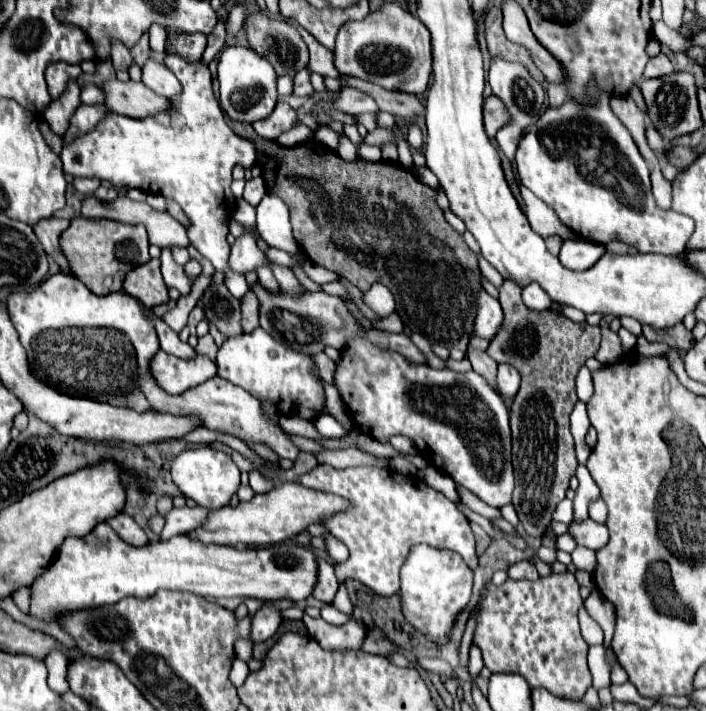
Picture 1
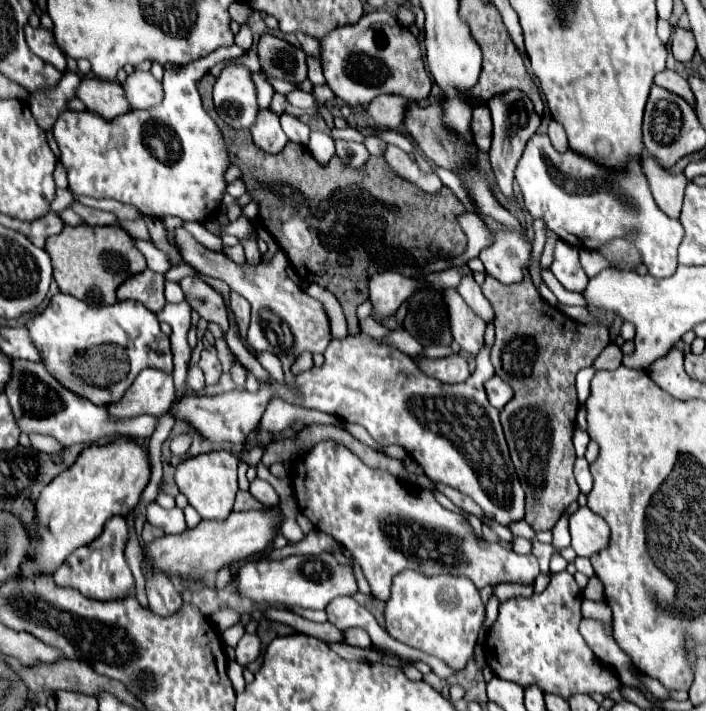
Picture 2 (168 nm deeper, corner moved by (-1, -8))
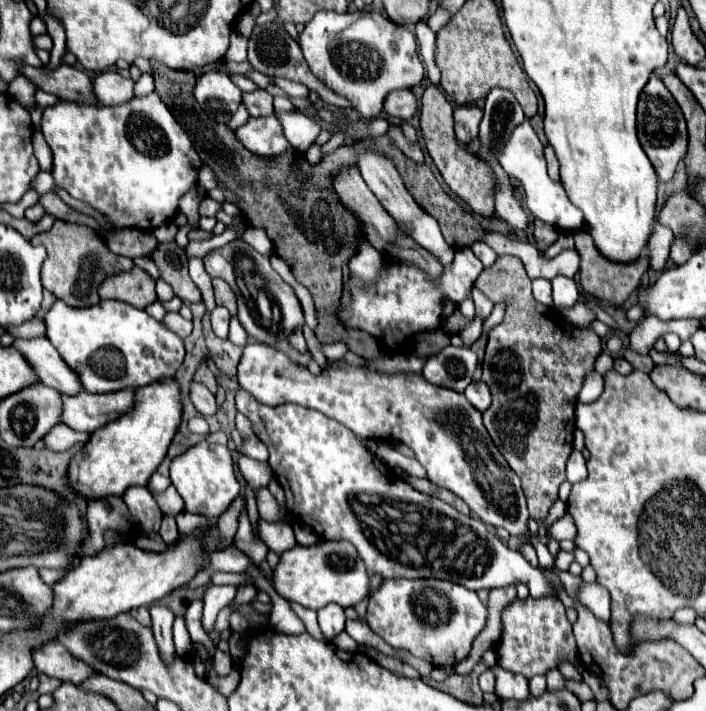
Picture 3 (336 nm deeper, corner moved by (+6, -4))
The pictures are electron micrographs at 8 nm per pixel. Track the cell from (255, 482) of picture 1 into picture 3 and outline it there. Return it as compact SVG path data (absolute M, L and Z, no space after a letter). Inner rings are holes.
M267 487L257 489L257 509L261 519L265 521L285 521L285 513L279 509L275 497L269 493Z

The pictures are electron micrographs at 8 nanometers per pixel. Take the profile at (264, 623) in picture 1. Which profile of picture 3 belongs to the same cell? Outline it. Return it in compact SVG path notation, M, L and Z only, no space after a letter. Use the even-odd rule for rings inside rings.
M215 651L215 671L219 675L227 675L231 671L231 655L227 651Z

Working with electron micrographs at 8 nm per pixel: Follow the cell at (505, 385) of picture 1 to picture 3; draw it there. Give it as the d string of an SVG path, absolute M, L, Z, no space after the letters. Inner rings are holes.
M473 381L469 383L469 387L465 389L465 397L479 409L485 411L491 405L491 391L483 381Z

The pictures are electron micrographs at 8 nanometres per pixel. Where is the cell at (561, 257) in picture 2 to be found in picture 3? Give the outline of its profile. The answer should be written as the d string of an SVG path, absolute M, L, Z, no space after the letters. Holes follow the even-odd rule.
M557 275L557 277L551 279L551 285L553 285L553 305L555 305L555 309L571 307L579 301L579 289L577 289L577 285L571 277Z

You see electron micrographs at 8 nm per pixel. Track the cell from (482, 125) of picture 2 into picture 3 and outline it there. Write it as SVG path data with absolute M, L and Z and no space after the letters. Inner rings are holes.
M477 105L455 107L455 135L461 145L469 145L477 137L481 117L483 117L483 109Z

